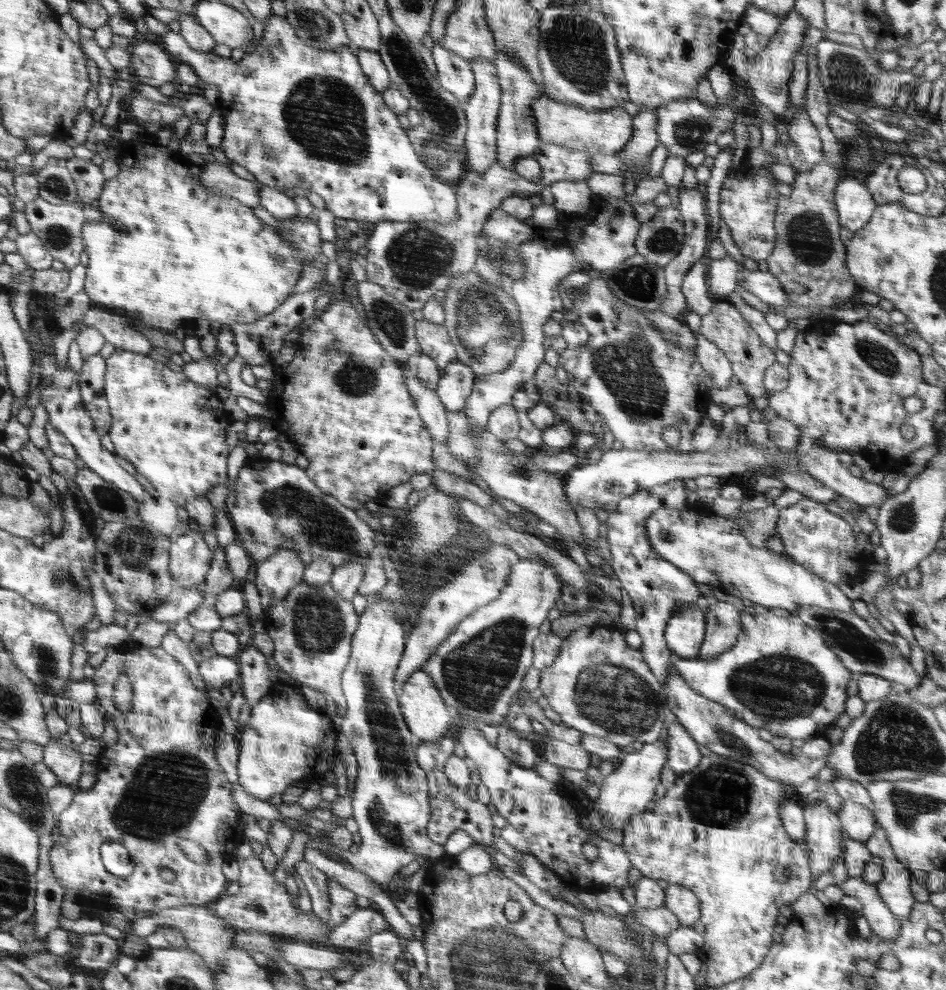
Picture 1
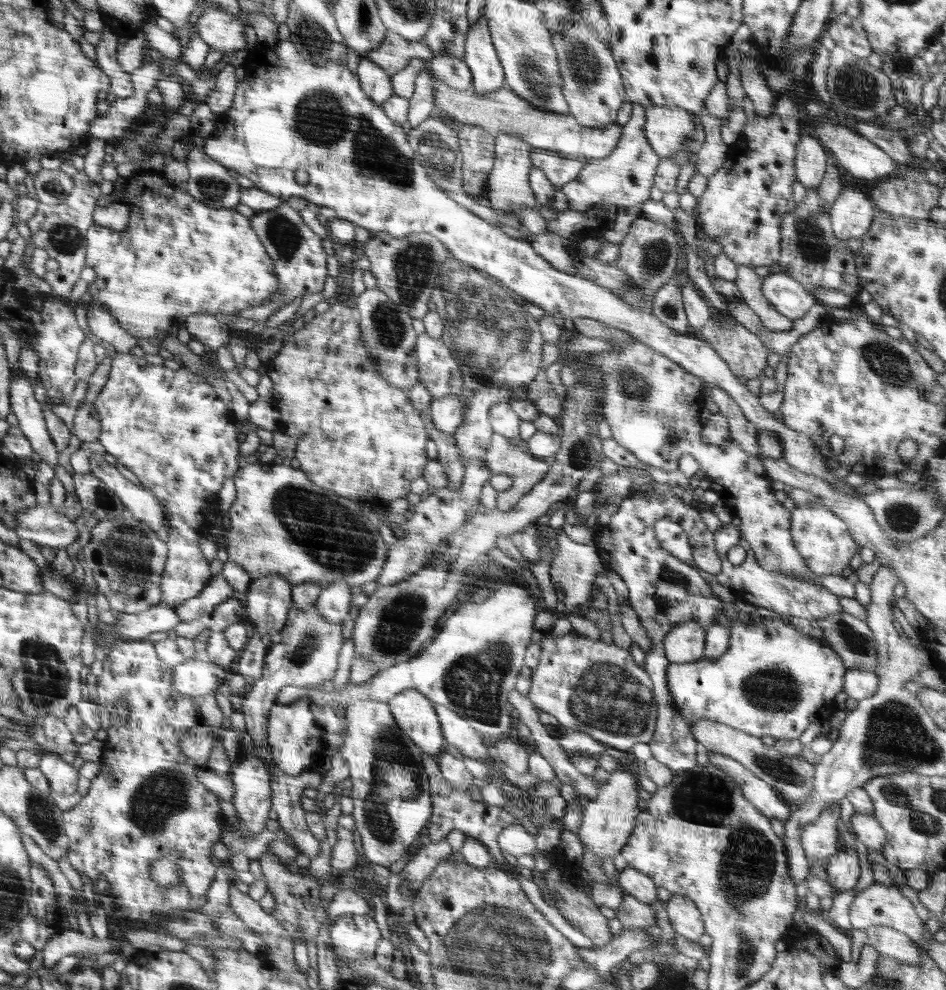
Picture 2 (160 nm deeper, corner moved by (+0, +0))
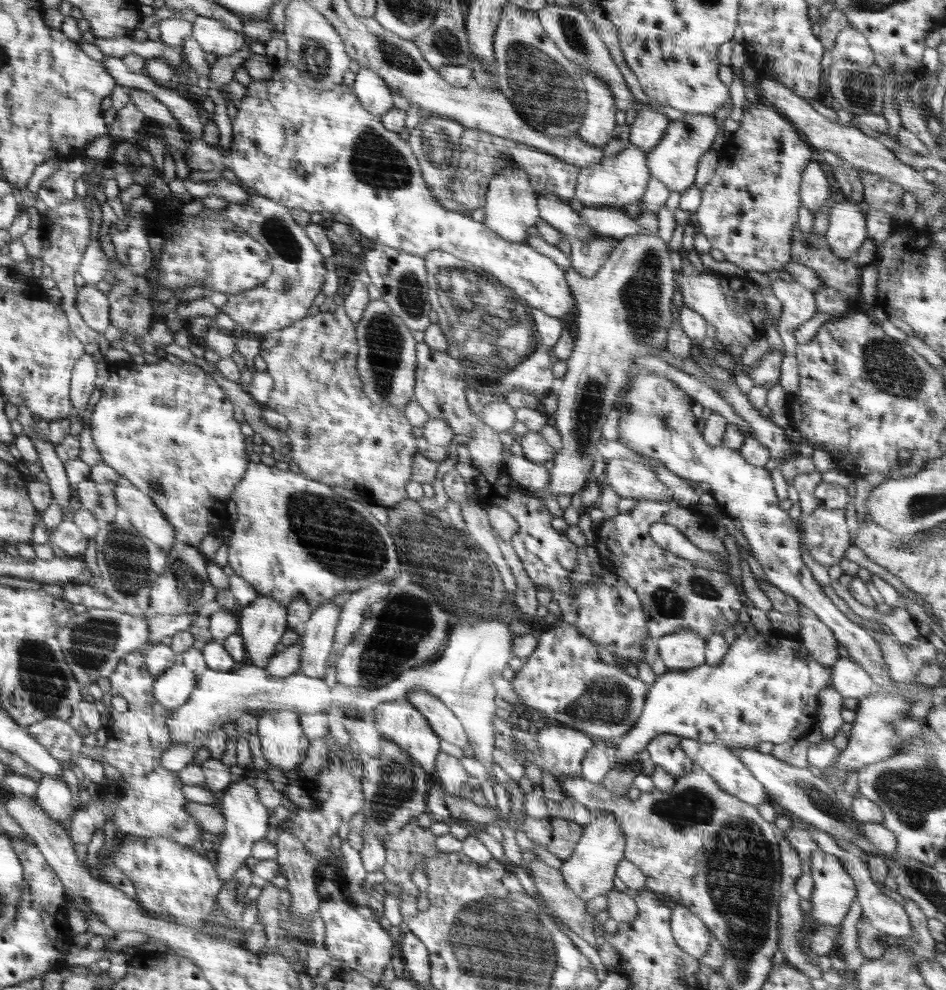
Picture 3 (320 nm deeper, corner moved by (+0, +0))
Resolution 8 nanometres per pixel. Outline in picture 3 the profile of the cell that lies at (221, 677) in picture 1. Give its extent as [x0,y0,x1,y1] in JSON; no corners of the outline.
[154,664,198,711]

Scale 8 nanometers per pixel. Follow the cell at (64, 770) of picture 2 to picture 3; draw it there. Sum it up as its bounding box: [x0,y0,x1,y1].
[35,774,74,822]

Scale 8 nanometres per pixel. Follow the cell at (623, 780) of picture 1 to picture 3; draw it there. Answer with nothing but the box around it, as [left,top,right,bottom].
[559,811,625,901]

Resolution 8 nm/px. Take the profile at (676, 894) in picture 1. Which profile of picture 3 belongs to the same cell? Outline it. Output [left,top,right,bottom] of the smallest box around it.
[671,905,713,959]

